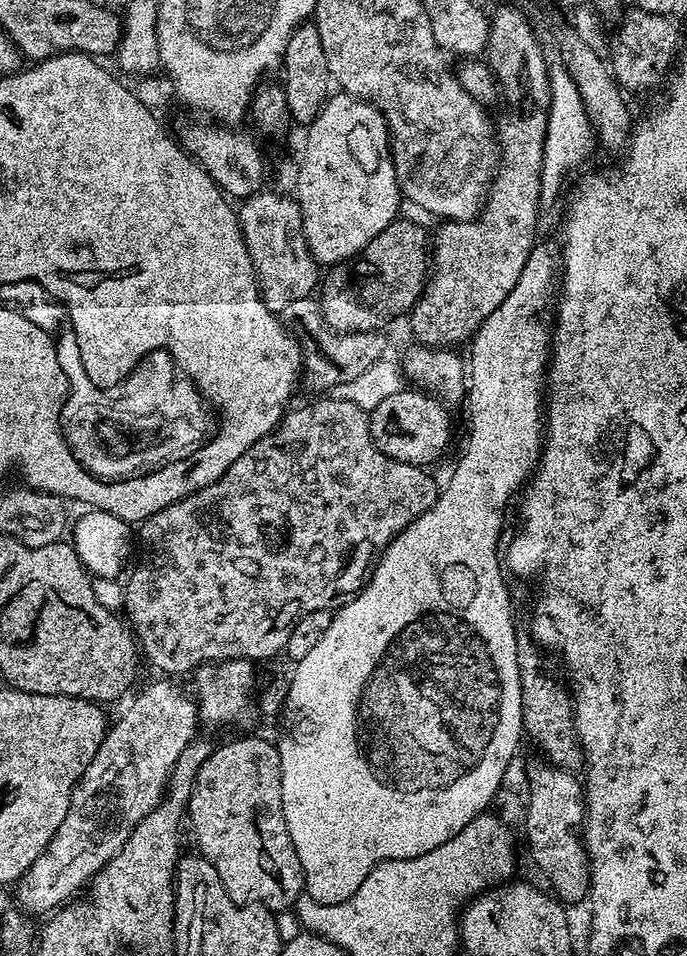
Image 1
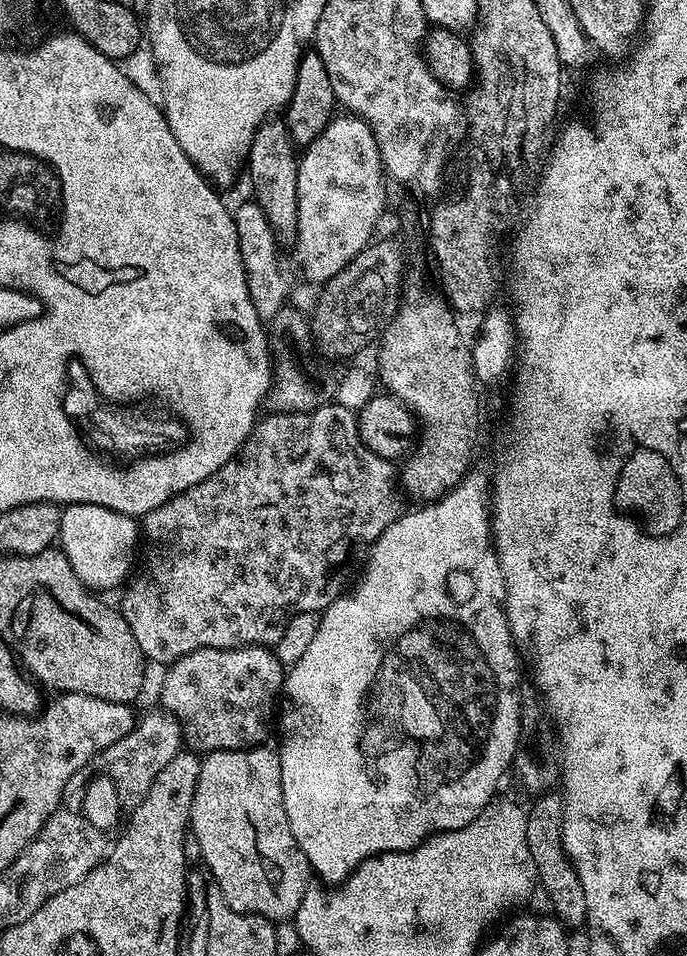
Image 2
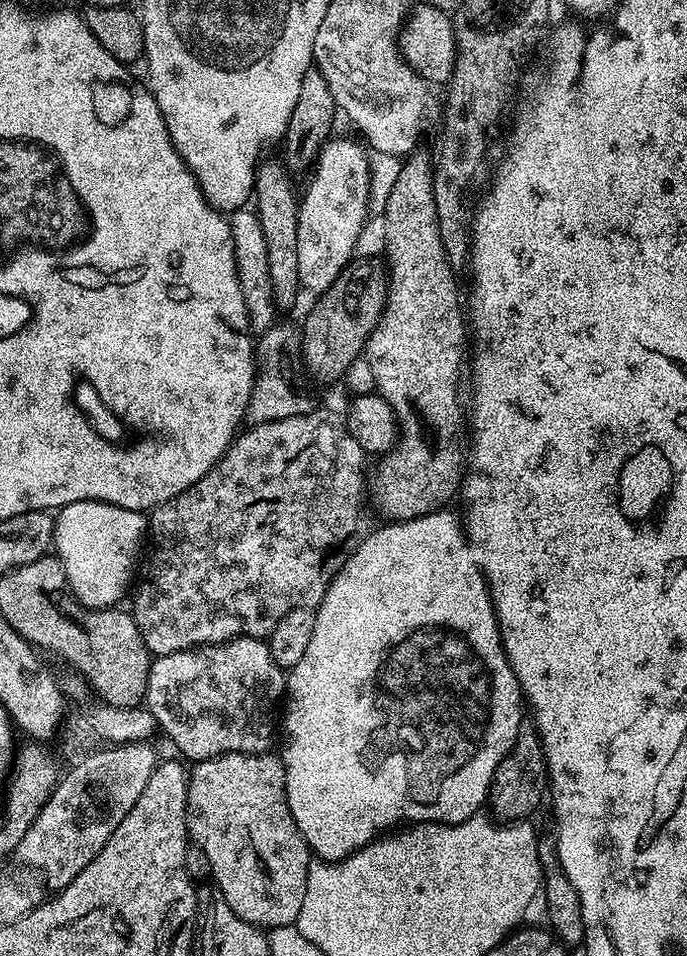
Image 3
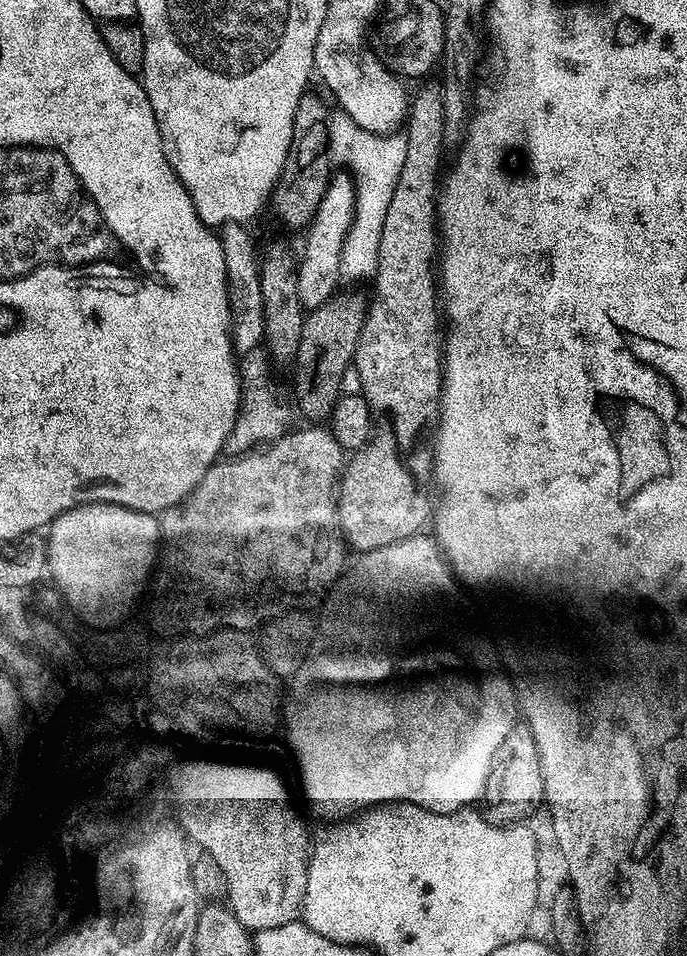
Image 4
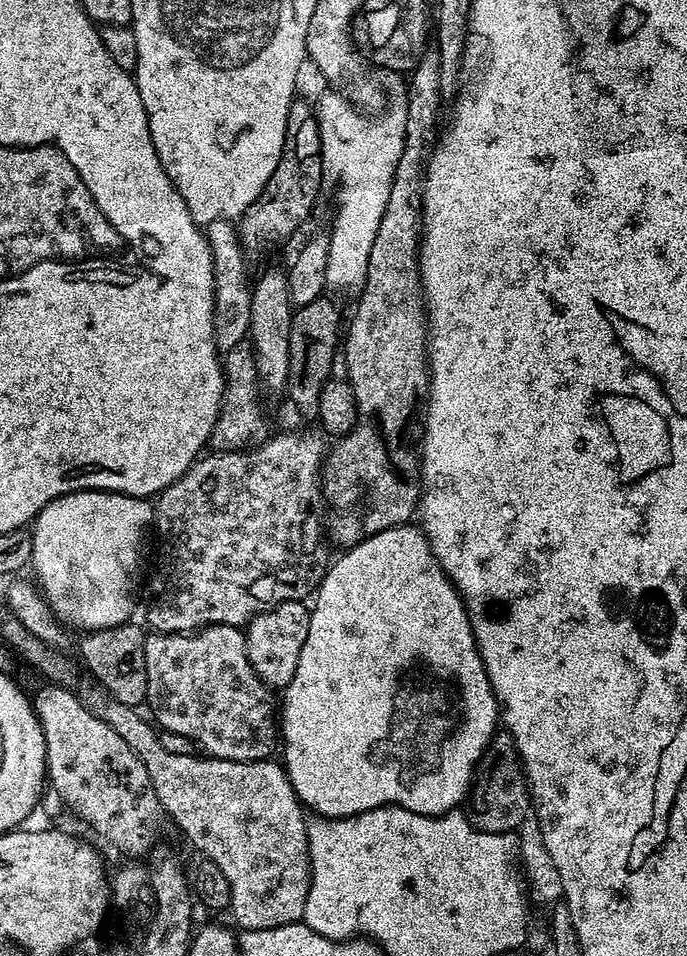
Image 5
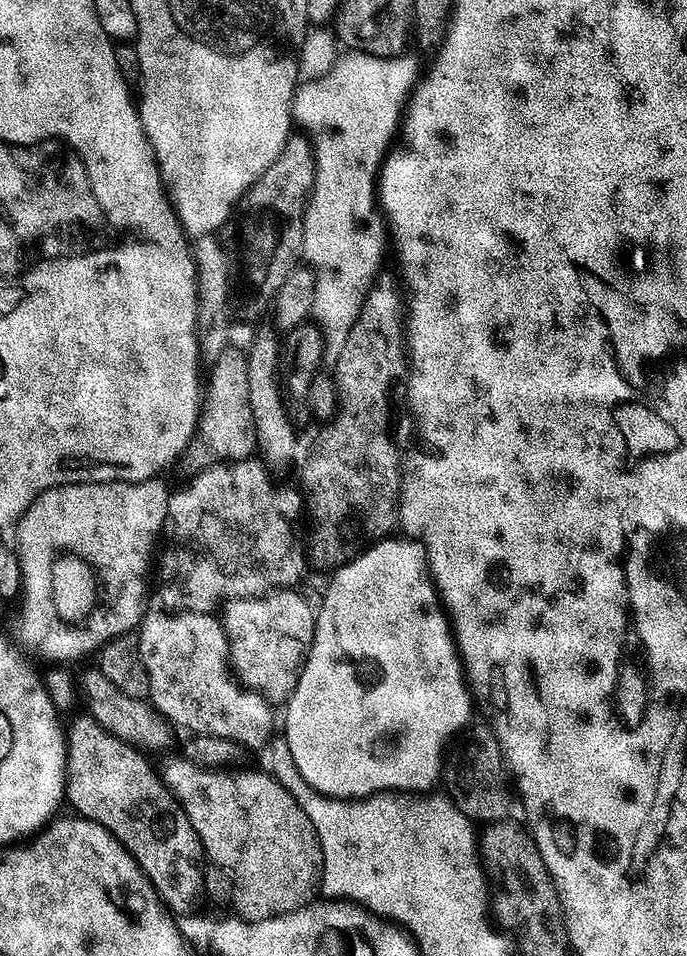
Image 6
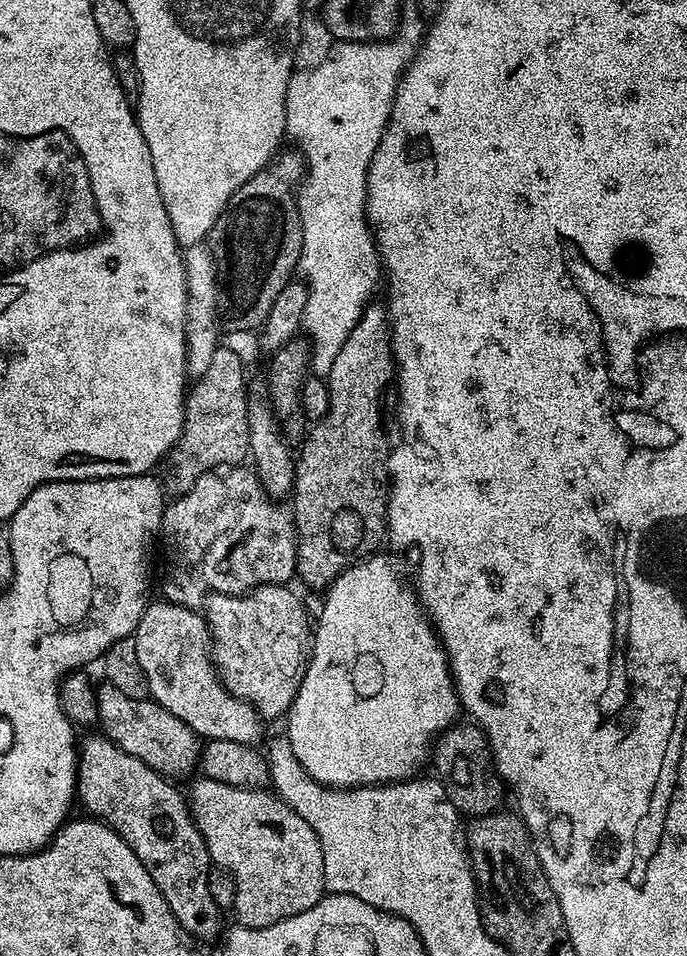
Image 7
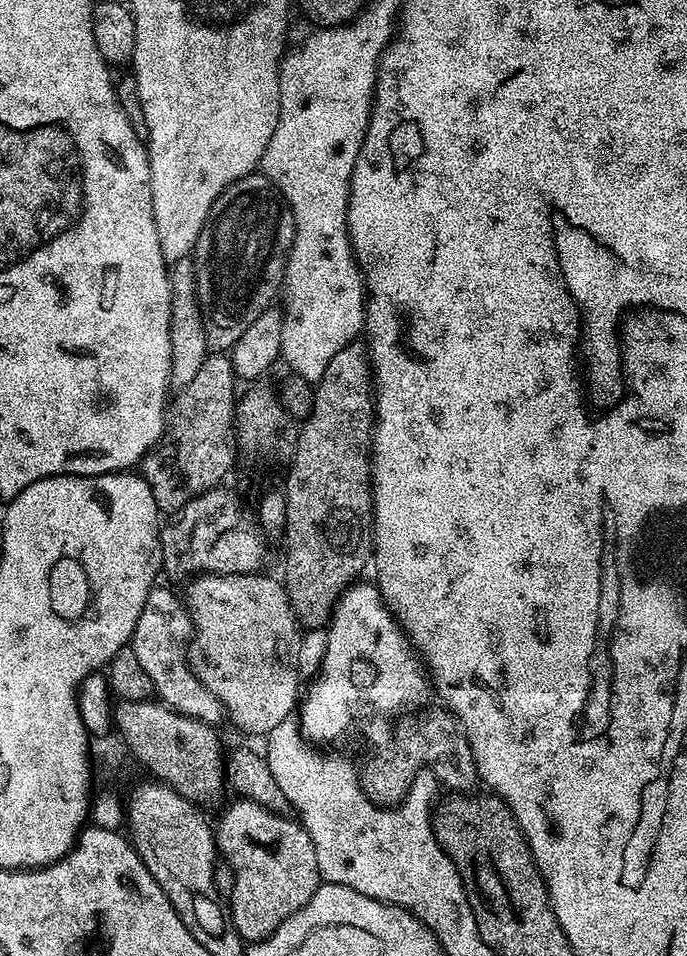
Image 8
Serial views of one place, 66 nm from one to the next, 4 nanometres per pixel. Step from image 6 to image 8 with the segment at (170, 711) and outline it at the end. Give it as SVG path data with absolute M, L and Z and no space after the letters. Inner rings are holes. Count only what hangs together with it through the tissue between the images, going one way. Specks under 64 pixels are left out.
M153 586L148 591L146 606L142 606L142 614L138 614L130 646L142 670L146 670L150 682L154 682L155 695L163 703L184 716L220 726L220 723L225 723L226 720L222 702L218 702L218 698L210 694L210 690L206 690L202 682L198 682L188 664L188 641L192 639L192 633L192 620L188 617L181 597L177 593L175 596L168 588Z

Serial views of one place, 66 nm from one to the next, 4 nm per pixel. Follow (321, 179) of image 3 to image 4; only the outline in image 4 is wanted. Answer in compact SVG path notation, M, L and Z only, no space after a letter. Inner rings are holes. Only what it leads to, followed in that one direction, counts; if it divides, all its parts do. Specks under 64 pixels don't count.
M333 171L328 178L322 198L316 212L307 225L304 236L304 256L299 257L296 273L298 274L298 294L305 309L311 310L326 302L337 291L340 271L340 255L346 234L352 225L356 209L356 181L347 171ZM308 232L308 233L307 233Z

